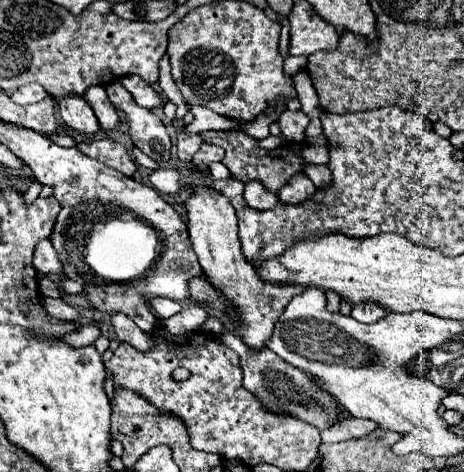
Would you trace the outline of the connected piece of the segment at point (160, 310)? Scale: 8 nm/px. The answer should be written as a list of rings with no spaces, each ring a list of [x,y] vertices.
[[[147,297],[147,299],[151,305],[151,311],[155,313],[157,319],[167,319],[181,311],[181,303],[177,303],[177,301],[171,301],[165,297]]]

